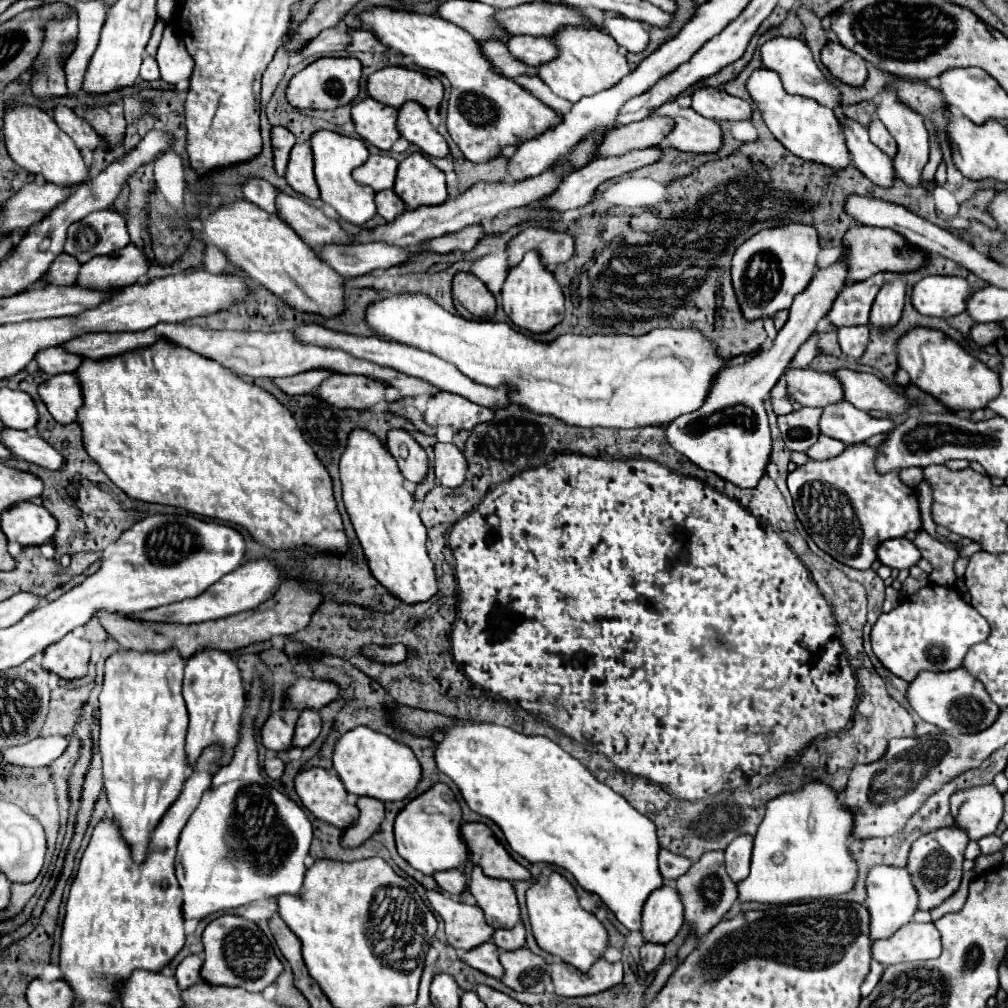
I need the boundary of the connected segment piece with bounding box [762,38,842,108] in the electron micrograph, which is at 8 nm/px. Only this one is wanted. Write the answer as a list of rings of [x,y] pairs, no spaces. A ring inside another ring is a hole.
[[[774,38],[774,40],[768,40],[762,46],[762,62],[764,62],[764,66],[768,70],[778,72],[778,76],[782,78],[782,84],[784,84],[788,94],[798,94],[798,96],[816,100],[818,104],[828,106],[828,108],[836,108],[836,106],[842,104],[840,90],[830,80],[826,80],[826,76],[816,66],[810,48],[802,40],[798,40],[798,38]]]

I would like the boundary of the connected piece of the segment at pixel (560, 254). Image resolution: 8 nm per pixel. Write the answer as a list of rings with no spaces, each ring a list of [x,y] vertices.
[[[524,228],[516,238],[508,242],[508,268],[514,268],[530,250],[538,252],[544,266],[558,266],[574,254],[574,240],[566,232]]]

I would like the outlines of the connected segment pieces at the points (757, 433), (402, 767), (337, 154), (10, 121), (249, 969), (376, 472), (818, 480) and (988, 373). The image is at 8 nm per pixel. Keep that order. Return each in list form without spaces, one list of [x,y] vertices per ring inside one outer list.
[[[834,262],[832,266],[818,270],[808,288],[794,298],[790,318],[778,332],[772,348],[768,352],[758,352],[758,356],[750,358],[748,362],[724,370],[724,374],[720,374],[716,380],[716,386],[712,386],[708,402],[704,402],[700,410],[684,414],[676,418],[676,422],[664,426],[666,438],[674,450],[688,456],[702,470],[714,472],[738,488],[758,486],[766,474],[766,466],[772,454],[772,438],[764,402],[778,378],[786,372],[792,356],[814,334],[818,320],[828,314],[838,290],[844,286],[844,274],[846,270],[842,262]]]
[[[356,726],[354,730],[348,730],[336,742],[332,764],[334,764],[336,774],[342,780],[344,788],[350,794],[370,796],[370,798],[378,798],[382,802],[404,800],[416,788],[416,784],[422,776],[420,762],[416,760],[414,752],[408,746],[404,746],[380,732],[374,732],[368,726]]]
[[[330,130],[314,132],[310,136],[308,144],[310,144],[312,154],[314,154],[314,174],[316,174],[316,182],[320,186],[320,200],[330,204],[344,220],[358,224],[358,226],[366,224],[376,214],[374,190],[370,186],[358,184],[352,178],[352,170],[362,166],[370,156],[366,144],[358,138],[342,136],[338,132],[330,132]]]
[[[10,106],[4,116],[4,138],[10,158],[32,174],[42,174],[46,182],[56,186],[80,186],[90,180],[90,170],[84,164],[80,150],[68,134],[64,134],[48,112],[30,106]]]
[[[224,914],[212,920],[202,934],[202,942],[204,942],[204,956],[206,956],[202,966],[202,978],[208,984],[242,986],[248,992],[262,992],[282,972],[282,962],[276,958],[270,940],[264,936],[258,924],[242,916]]]
[[[354,430],[348,440],[348,450],[340,460],[340,480],[346,512],[374,578],[404,604],[430,600],[438,592],[438,584],[434,562],[426,550],[426,528],[392,454],[366,430]]]
[[[852,444],[844,454],[828,462],[808,460],[804,466],[798,466],[794,472],[788,474],[788,490],[794,498],[798,520],[802,522],[810,538],[834,560],[858,570],[866,570],[872,566],[872,562],[876,560],[876,546],[880,542],[902,538],[908,532],[916,532],[922,528],[918,498],[914,490],[908,488],[898,474],[876,474],[876,468],[872,466],[872,454],[876,454],[876,448],[866,444]]]
[[[914,326],[898,340],[896,356],[898,366],[908,372],[912,384],[932,394],[954,412],[974,412],[986,408],[986,404],[1000,392],[998,374],[940,330]]]

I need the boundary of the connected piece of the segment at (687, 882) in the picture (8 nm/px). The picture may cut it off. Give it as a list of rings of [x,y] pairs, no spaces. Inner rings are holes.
[[[708,852],[700,862],[696,862],[688,874],[680,876],[676,880],[676,890],[684,904],[684,920],[690,924],[690,928],[696,932],[696,938],[702,938],[706,932],[710,932],[734,906],[738,898],[736,884],[726,874],[724,866],[724,852]]]

